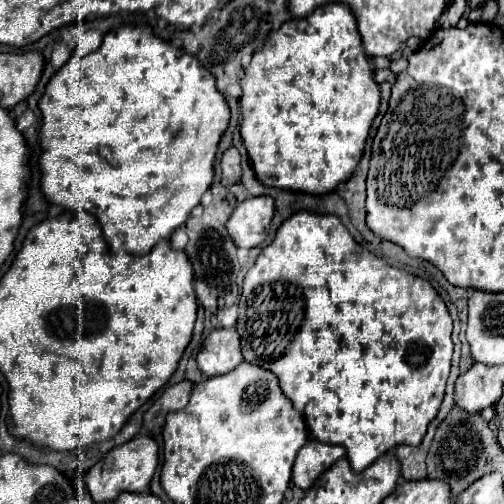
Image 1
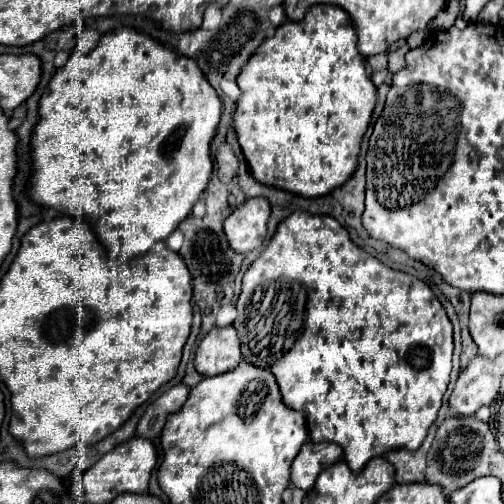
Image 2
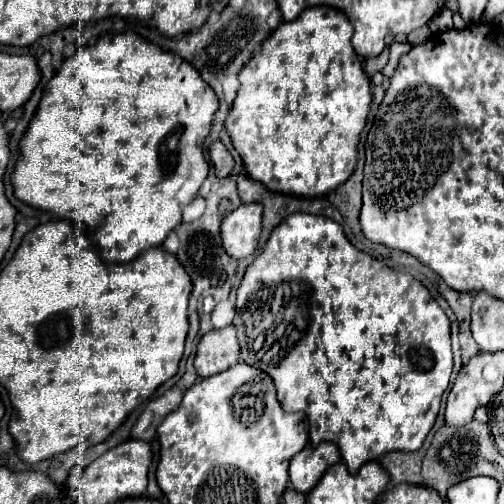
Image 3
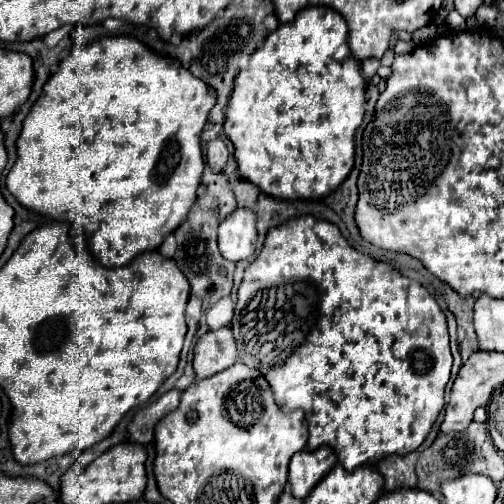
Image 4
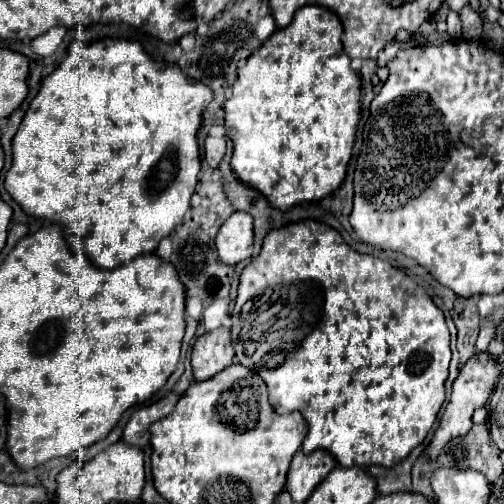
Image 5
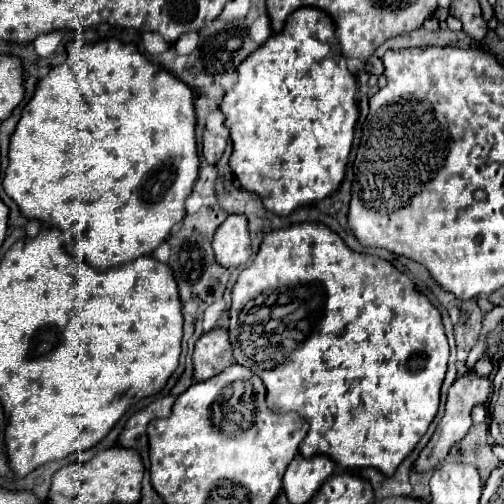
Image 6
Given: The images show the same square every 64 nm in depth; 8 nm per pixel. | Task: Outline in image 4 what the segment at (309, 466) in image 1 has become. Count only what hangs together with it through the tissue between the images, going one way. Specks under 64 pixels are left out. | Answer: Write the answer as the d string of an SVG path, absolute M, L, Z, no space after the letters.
M318 448L314 452L296 452L290 460L288 484L296 498L304 500L312 488L334 468L336 454L330 448Z

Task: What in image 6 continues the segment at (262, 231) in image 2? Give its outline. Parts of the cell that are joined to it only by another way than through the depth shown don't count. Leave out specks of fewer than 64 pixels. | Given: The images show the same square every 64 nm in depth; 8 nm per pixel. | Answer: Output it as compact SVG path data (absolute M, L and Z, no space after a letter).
M230 214L214 234L214 258L224 268L246 264L250 258L248 222L242 214Z

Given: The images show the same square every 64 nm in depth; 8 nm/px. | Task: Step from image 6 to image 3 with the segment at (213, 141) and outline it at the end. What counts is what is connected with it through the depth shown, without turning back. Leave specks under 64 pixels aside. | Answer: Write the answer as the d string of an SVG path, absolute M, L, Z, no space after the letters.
M216 140L210 144L210 160L212 160L212 166L216 170L216 176L220 178L226 178L232 174L232 168L234 168L234 158L230 156L230 152L226 150L226 146Z

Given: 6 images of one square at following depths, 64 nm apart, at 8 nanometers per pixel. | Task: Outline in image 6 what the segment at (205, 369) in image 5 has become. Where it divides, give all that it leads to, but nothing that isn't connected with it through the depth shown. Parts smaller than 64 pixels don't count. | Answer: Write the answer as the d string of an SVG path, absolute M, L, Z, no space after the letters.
M212 328L210 332L202 334L194 346L194 380L202 382L216 374L220 374L224 368L234 364L232 346L228 342L228 330L226 328Z

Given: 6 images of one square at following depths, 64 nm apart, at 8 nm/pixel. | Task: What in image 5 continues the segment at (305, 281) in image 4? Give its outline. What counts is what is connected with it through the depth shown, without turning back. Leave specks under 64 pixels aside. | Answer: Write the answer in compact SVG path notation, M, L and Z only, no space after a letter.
M302 220L278 230L270 230L266 234L260 254L240 274L238 296L232 310L232 342L234 342L236 360L242 366L252 368L266 382L270 392L268 396L270 406L278 414L298 410L308 422L310 430L306 442L302 444L302 452L310 454L314 450L328 450L338 460L338 464L342 464L342 468L370 466L370 464L378 464L384 468L396 466L418 444L422 444L444 402L444 380L448 378L448 364L450 364L450 334L442 310L432 302L432 298L424 292L424 288L418 286L414 280L410 280L402 270L394 268L386 260L372 258L368 254L358 254L342 240L342 236L334 228L330 228L324 222Z

